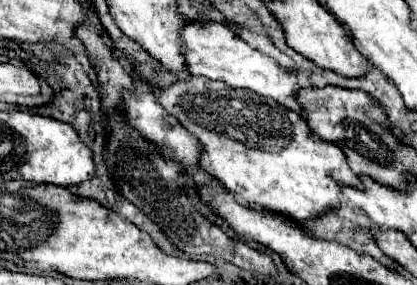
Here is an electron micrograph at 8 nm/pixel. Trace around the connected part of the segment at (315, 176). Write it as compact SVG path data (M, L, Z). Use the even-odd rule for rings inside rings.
M190 76L190 78L186 78L186 80L178 80L178 82L172 84L170 88L162 88L160 94L158 94L158 102L160 102L160 106L162 106L168 114L172 114L192 136L198 138L198 142L200 142L200 152L202 152L202 154L200 154L200 168L202 168L204 172L208 172L208 174L212 174L214 178L218 178L230 192L236 192L236 194L240 194L244 200L254 202L254 204L260 204L262 208L266 208L266 210L270 210L270 212L284 214L284 216L290 216L290 218L296 218L296 220L308 220L308 218L314 218L314 216L320 216L320 214L332 210L332 208L338 204L340 186L354 186L354 188L360 188L360 186L362 186L360 178L350 170L350 166L348 166L348 162L346 162L346 156L344 156L344 152L342 152L338 146L334 146L332 142L320 140L316 134L310 132L306 120L304 120L298 112L286 110L286 106L278 106L278 102L274 102L272 98L262 98L262 96L250 92L250 90L230 88L230 86L226 86L226 84L220 82L220 80L208 80L208 78L204 78L204 76Z

